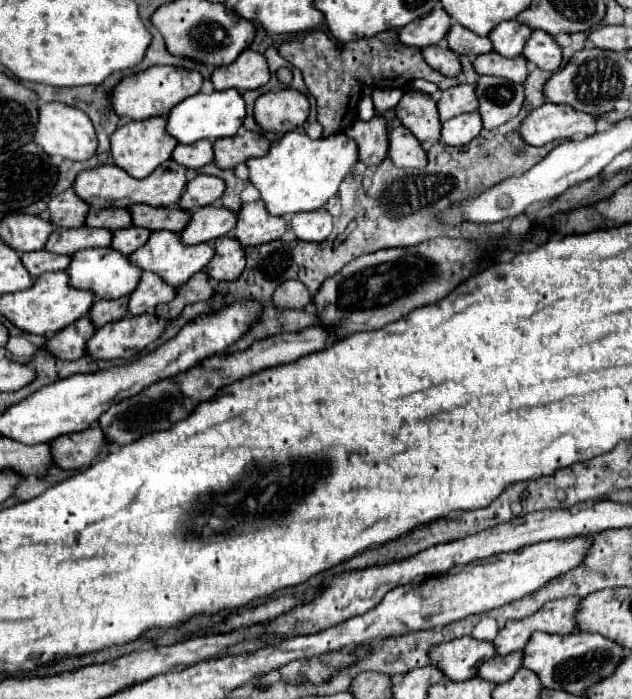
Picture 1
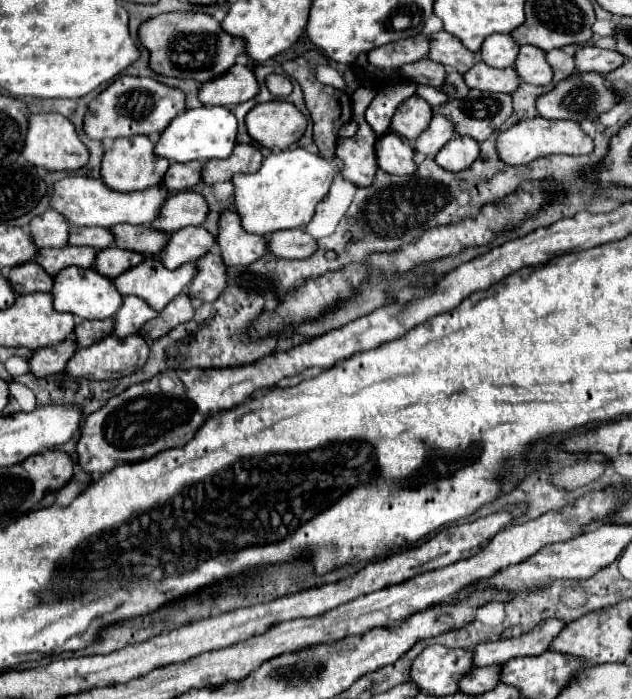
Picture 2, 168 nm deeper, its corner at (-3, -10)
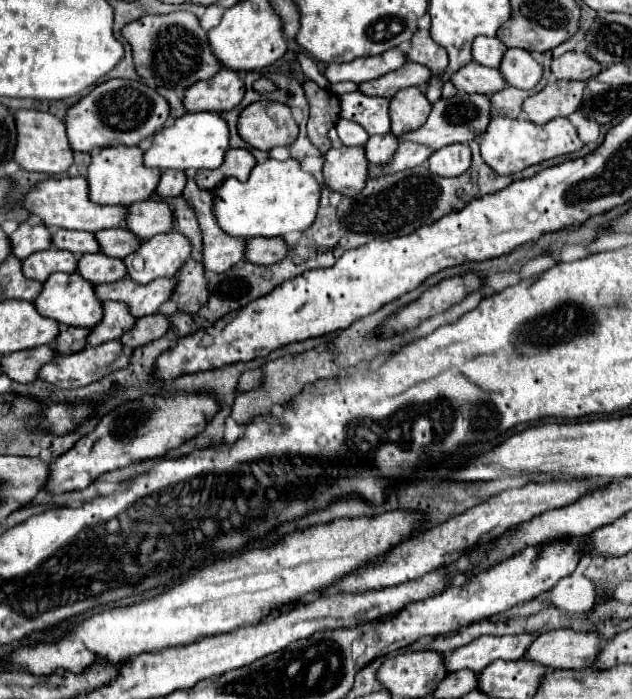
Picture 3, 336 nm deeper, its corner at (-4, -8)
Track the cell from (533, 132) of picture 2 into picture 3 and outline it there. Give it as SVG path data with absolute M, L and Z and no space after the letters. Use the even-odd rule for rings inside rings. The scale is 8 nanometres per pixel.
M498 115L498 117L490 119L490 125L478 137L478 143L480 143L480 155L482 155L484 163L490 169L494 169L498 175L516 175L516 173L524 171L526 167L538 165L542 161L548 161L548 159L554 159L560 155L568 155L568 153L584 147L574 125L562 117L556 117L544 125L536 125L522 117L510 119L510 117Z

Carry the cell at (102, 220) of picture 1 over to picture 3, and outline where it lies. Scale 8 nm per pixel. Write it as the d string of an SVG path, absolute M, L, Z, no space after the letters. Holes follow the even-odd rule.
M56 229L52 233L52 245L56 249L70 251L74 255L84 255L84 253L98 253L98 245L94 245L94 235L92 233L74 233L70 229Z

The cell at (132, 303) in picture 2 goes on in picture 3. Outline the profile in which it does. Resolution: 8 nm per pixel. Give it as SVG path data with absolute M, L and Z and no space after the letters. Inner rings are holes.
M106 301L104 305L104 317L98 325L94 325L86 337L88 345L100 345L112 339L120 339L122 333L130 331L130 325L134 325L134 317L126 313L126 305L118 305L116 301Z

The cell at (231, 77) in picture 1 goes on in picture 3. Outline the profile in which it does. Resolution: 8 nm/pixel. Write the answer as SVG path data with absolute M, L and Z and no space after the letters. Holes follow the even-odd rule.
M220 69L212 79L198 81L198 85L186 89L184 107L188 113L196 111L222 113L234 109L242 101L244 91L246 89L238 73L226 73L226 69Z

